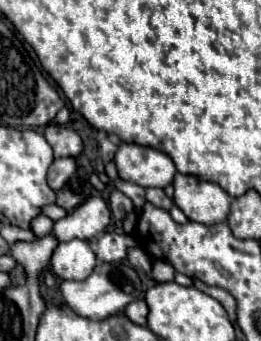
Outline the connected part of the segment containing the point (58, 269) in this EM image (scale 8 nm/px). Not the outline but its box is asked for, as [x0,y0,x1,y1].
[50,240,96,280]

